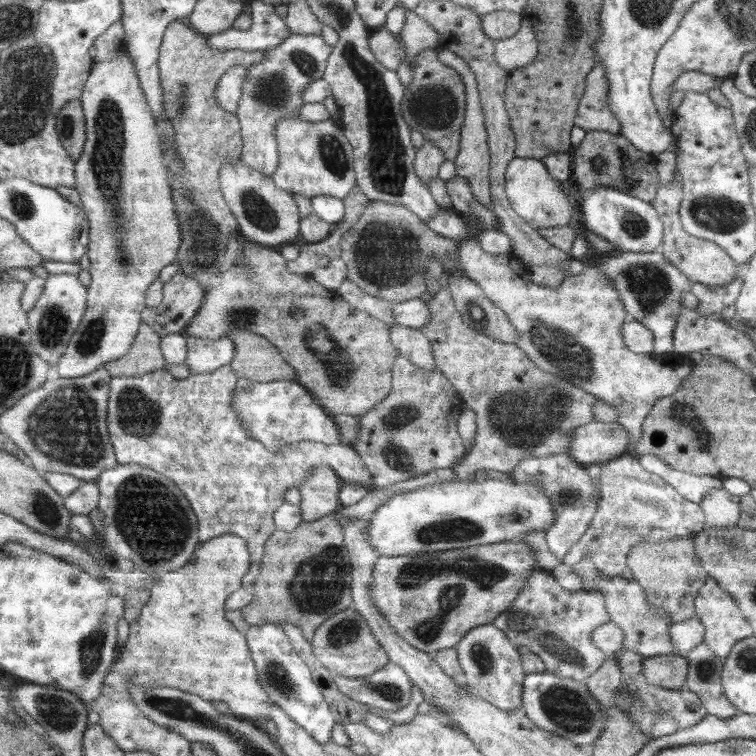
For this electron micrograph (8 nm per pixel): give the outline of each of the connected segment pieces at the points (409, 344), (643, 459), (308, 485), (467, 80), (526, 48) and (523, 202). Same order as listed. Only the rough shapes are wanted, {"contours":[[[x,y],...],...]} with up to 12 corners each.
{"contours":[[[394,323],[391,343],[423,369],[436,369],[428,337]],[[653,454],[638,459],[689,502],[699,504],[719,478],[676,470]],[[326,465],[299,486],[302,521],[341,507],[339,476]],[[454,52],[437,59],[465,87],[465,119],[456,174],[476,200],[493,210],[484,113],[476,78]],[[528,19],[495,41],[495,60],[510,72],[528,66],[538,42]],[[543,164],[506,167],[511,207],[536,229],[566,226],[573,208]]]}

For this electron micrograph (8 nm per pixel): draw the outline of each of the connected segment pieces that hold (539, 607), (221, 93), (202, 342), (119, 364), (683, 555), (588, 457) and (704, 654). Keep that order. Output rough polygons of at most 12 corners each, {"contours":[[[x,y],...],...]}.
{"contours":[[[532,570],[493,625],[546,672],[583,682],[606,654],[598,590]],[[247,66],[229,68],[220,78],[218,104],[235,114]],[[187,336],[185,363],[192,374],[211,373],[232,362],[228,337]],[[142,322],[130,350],[108,365],[114,376],[166,366],[159,335]],[[692,536],[628,551],[647,601],[671,622],[696,617],[708,576]],[[590,421],[567,454],[581,466],[615,459],[632,444],[618,422]],[[705,643],[685,654],[685,688],[708,714],[736,716],[724,694],[725,663]]]}

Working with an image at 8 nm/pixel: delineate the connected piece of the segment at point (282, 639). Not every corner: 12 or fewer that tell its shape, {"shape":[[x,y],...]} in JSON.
{"shape":[[250,625],[258,682],[297,725],[330,742],[335,718],[282,626]]}

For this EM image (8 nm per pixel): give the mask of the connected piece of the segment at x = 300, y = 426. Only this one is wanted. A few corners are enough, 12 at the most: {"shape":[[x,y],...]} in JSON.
{"shape":[[239,378],[231,404],[272,452],[347,444],[296,380]]}

